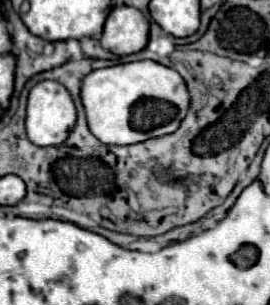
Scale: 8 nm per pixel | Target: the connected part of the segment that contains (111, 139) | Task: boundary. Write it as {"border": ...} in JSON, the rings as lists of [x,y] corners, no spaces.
{"border":[[[134,61],[96,69],[82,81],[82,103],[90,131],[106,145],[132,145],[174,133],[188,111],[188,89],[172,67],[156,61]]]}

